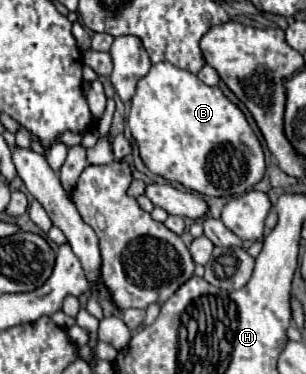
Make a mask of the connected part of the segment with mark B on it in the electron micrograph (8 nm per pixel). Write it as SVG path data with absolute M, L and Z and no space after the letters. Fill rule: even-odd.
M170 62L152 64L150 72L138 80L128 126L138 144L140 158L152 174L158 174L168 182L180 182L184 188L198 194L230 198L248 192L264 176L264 152L242 110L232 104L218 86L206 86L192 72Z

